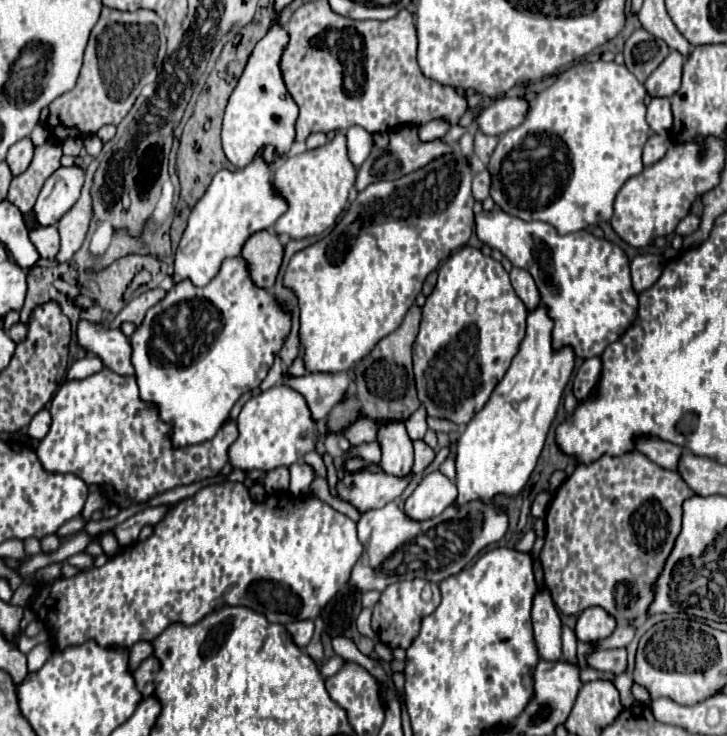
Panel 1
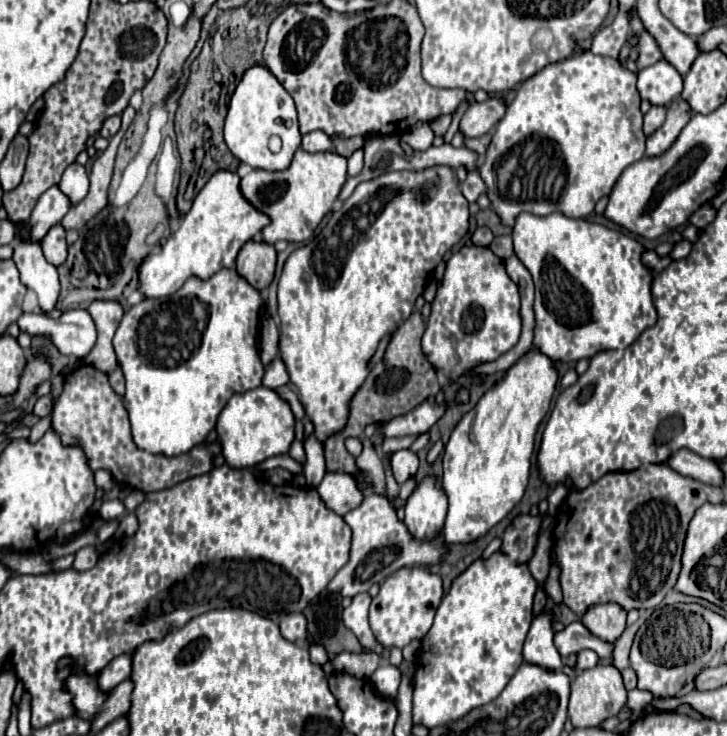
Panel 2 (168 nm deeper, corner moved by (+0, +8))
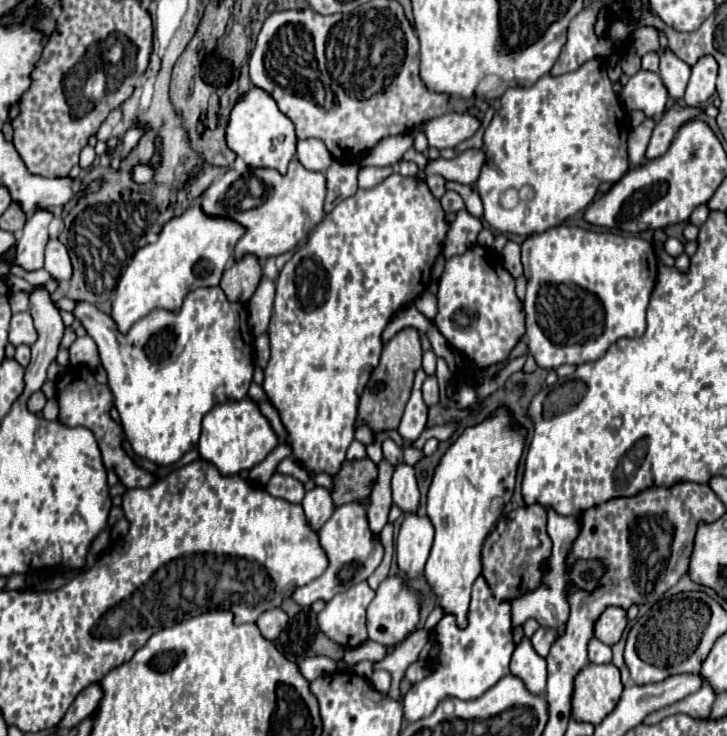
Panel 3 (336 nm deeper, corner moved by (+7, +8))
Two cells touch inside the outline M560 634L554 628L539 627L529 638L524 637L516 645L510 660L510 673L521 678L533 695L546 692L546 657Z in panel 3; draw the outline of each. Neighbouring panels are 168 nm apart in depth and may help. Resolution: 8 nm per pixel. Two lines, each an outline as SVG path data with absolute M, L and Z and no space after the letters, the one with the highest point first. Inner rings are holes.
M539 627L539 629L530 637L530 643L533 643L534 651L538 656L546 658L549 655L554 641L560 638L560 634L554 628Z
M524 637L516 645L510 660L510 673L521 678L525 682L527 690L533 692L533 695L541 695L546 692L548 676L546 658L537 655L529 637Z

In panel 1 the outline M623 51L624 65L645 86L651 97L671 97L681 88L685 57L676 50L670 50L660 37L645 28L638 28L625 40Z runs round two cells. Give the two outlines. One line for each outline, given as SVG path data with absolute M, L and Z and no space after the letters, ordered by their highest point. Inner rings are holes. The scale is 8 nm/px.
M641 27L625 40L623 51L624 65L644 85L671 50L664 40Z
M676 50L664 58L660 66L650 74L645 86L647 93L651 96L671 97L681 88L683 64L685 57Z

